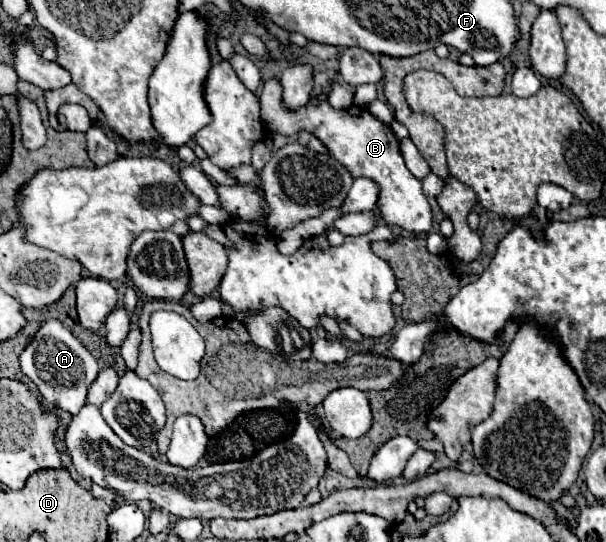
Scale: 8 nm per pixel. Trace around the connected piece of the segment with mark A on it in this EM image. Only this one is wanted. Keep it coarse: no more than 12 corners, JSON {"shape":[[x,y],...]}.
{"shape":[[59,320],[19,354],[43,400],[71,414],[99,374]]}

